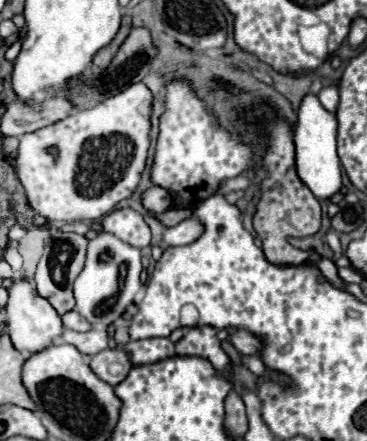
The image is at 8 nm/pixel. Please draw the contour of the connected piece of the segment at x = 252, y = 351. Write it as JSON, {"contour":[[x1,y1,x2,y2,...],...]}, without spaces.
{"contour":[[232,329,230,335,228,335,228,341,242,355,256,355,260,351,260,347,262,347,262,341,258,337,254,337,252,333,244,331,244,329]]}

